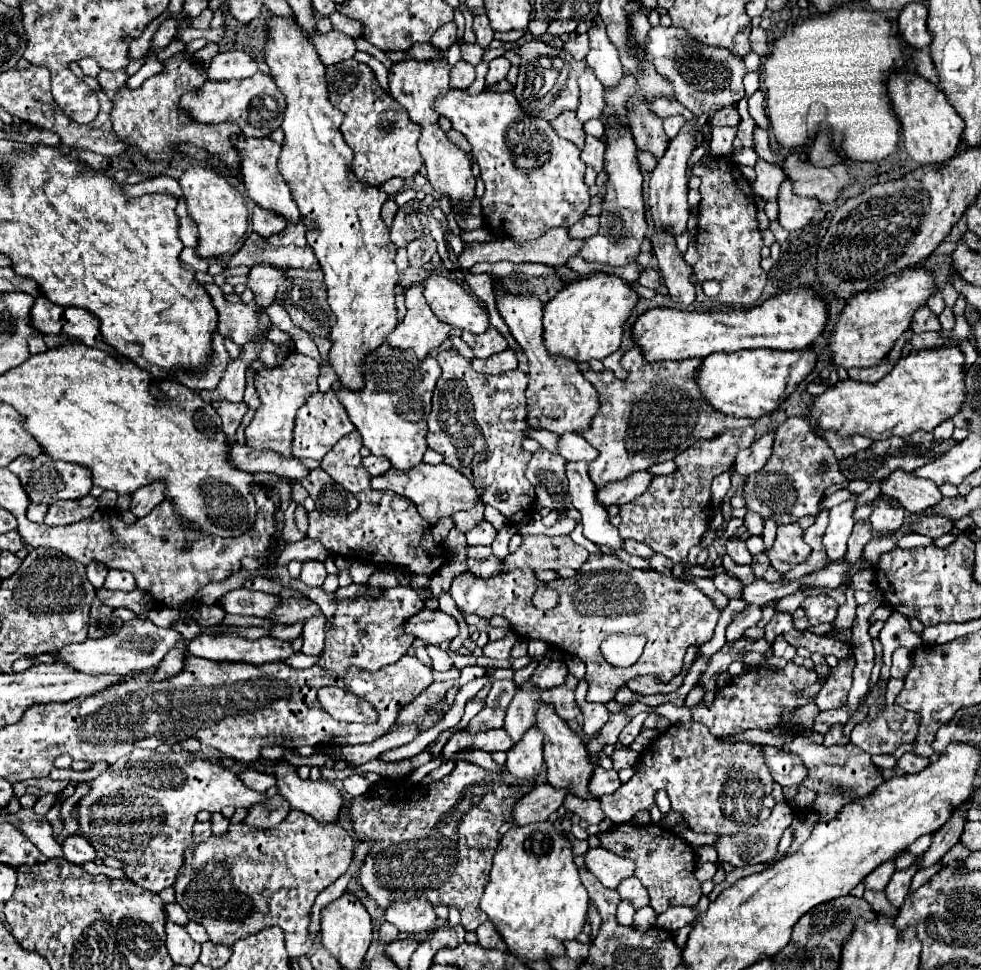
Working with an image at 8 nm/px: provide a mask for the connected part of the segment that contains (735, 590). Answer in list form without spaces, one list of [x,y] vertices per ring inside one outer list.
[[[727,573],[715,575],[715,577],[713,577],[713,583],[715,583],[715,587],[717,587],[723,595],[727,595],[729,599],[739,597],[739,593],[741,593],[741,581],[739,581],[739,579],[733,579],[733,577],[727,575]]]

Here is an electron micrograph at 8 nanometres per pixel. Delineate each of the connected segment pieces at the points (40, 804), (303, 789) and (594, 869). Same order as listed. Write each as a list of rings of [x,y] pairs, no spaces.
[[[47,793],[47,795],[39,797],[39,801],[35,803],[33,811],[35,811],[35,813],[39,813],[39,815],[47,815],[47,811],[53,807],[53,799],[55,799],[55,795],[53,795],[53,793]]]
[[[287,763],[275,765],[273,771],[279,781],[279,793],[287,799],[291,809],[311,815],[321,825],[337,823],[345,799],[333,783],[311,781],[311,779],[303,781],[299,779],[295,767]]]
[[[595,847],[589,849],[589,853],[585,855],[585,863],[587,869],[607,887],[607,889],[617,889],[619,883],[627,877],[631,877],[635,873],[635,863],[615,855],[609,849],[603,847]]]

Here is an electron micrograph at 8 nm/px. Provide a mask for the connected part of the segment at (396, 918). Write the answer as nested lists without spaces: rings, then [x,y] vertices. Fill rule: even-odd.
[[[423,897],[405,901],[405,903],[393,903],[393,907],[385,911],[385,919],[391,925],[395,925],[401,933],[407,933],[407,935],[433,931],[437,921],[433,905]]]

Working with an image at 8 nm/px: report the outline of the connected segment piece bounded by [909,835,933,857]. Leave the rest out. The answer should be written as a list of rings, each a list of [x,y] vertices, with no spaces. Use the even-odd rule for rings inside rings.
[[[925,835],[925,837],[917,839],[917,841],[911,845],[911,849],[909,849],[909,851],[911,851],[915,857],[919,857],[919,855],[923,855],[923,853],[929,849],[931,841],[933,841],[933,835]]]

